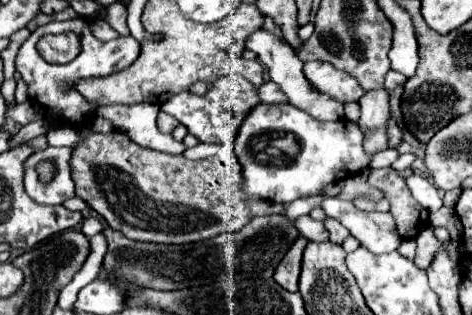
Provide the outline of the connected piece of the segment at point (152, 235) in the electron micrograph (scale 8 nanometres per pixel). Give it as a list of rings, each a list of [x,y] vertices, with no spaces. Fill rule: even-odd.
[[[77,124],[75,130],[81,134],[81,142],[77,146],[73,146],[71,150],[71,178],[75,182],[75,196],[79,196],[81,200],[85,200],[113,230],[119,230],[123,232],[129,240],[139,240],[139,242],[161,242],[161,244],[189,244],[189,242],[199,242],[199,240],[207,240],[207,238],[213,238],[217,234],[225,234],[225,232],[237,232],[241,230],[249,220],[251,220],[251,214],[249,214],[249,208],[245,206],[245,196],[241,192],[241,166],[239,164],[231,164],[231,166],[215,166],[211,160],[187,160],[185,156],[167,156],[167,154],[161,154],[157,150],[151,150],[151,148],[143,148],[139,144],[135,144],[127,134],[119,132],[119,130],[113,130],[109,134],[101,134],[101,132],[93,132],[87,124]]]

